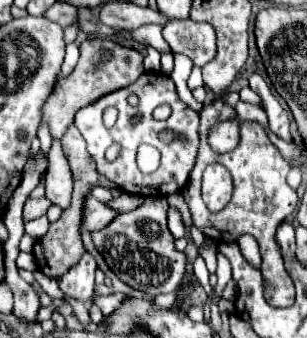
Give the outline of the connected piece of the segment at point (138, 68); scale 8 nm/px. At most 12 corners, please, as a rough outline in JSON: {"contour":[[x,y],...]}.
{"contour":[[88,38],[42,106],[52,140],[80,108],[134,84],[144,56]]}

